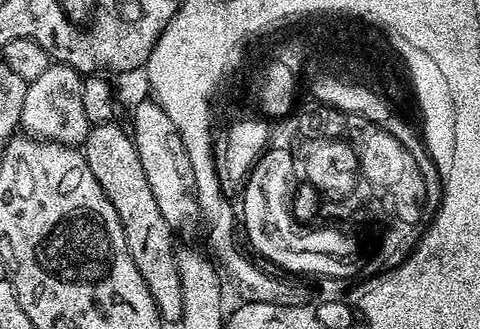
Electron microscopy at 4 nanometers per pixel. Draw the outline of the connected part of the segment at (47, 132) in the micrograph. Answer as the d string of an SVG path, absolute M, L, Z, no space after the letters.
M50 63L38 79L28 82L26 99L22 102L22 119L20 129L27 136L38 137L41 141L57 141L59 145L70 145L73 147L83 146L85 139L88 138L89 124L86 119L86 111L82 111L82 83L84 77L76 69L68 65L57 65Z

